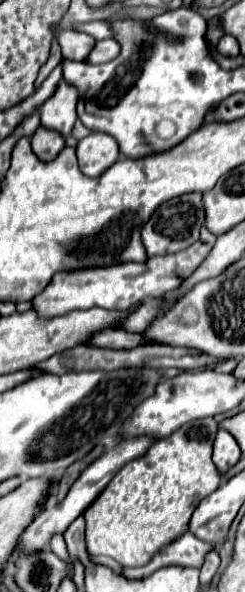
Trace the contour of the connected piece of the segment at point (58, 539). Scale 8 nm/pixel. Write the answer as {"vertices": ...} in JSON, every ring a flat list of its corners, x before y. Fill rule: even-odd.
{"vertices":[[61,534,54,535,50,542,50,546,51,546,52,551,55,554,57,554,59,558,61,558,64,561,73,563,72,559,70,558,68,554,63,535]]}

